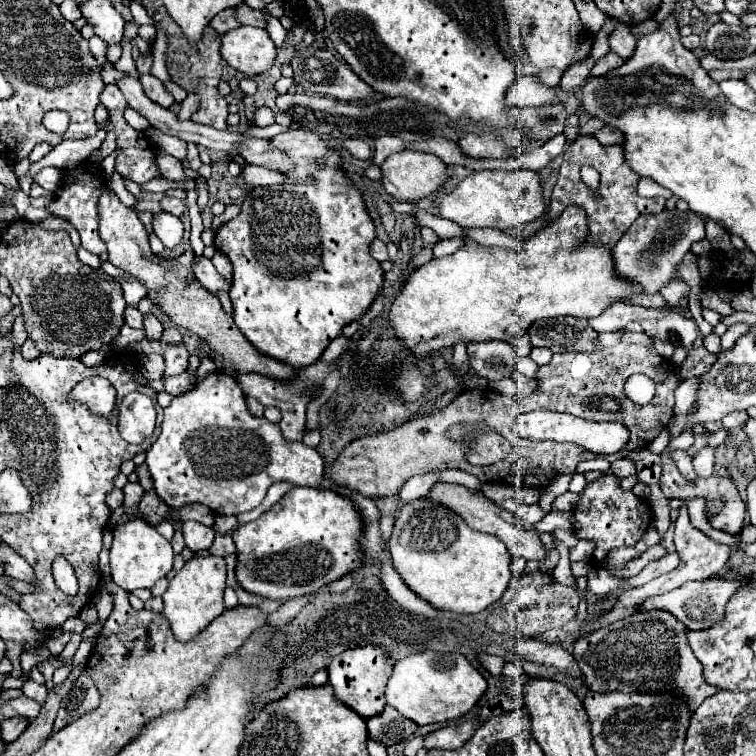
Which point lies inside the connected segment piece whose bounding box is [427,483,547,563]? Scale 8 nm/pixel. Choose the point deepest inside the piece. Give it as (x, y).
(473, 507)

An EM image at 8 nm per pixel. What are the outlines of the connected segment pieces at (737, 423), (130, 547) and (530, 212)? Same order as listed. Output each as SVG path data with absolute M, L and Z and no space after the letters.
M737 411L737 413L729 413L729 415L725 415L721 423L723 423L725 429L735 429L735 427L741 427L743 421L747 421L747 419L749 419L749 415L747 415L745 411Z
M131 519L125 523L125 525L117 525L115 531L113 531L113 545L111 545L111 579L121 587L125 589L127 593L129 591L135 591L135 589L143 589L143 587L153 587L161 577L165 577L171 567L173 567L173 551L149 551L149 545L145 545L147 541L147 531L143 531L145 535L139 535L139 525L131 525Z
M477 171L463 179L453 193L439 203L439 215L455 221L459 227L491 227L491 229L515 229L529 221L539 219L545 213L543 185L537 171Z

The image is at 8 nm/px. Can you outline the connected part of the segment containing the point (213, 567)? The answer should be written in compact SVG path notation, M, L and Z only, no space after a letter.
M219 555L209 557L193 557L183 565L181 571L169 581L169 589L163 595L163 615L169 619L175 639L191 641L197 637L213 619L217 619L225 605L223 605L223 591L225 591L225 559Z

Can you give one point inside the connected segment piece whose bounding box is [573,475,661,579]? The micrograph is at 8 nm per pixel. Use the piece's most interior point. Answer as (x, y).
(609, 516)

